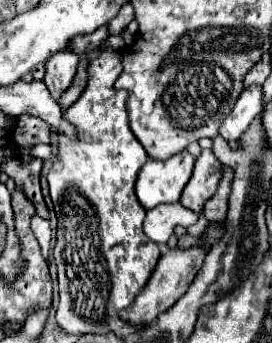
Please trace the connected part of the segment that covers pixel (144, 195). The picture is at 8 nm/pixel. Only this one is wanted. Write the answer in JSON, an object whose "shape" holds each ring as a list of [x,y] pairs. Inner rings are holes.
{"shape":[[[180,151],[168,161],[148,159],[136,179],[136,195],[144,209],[152,209],[162,203],[178,203],[182,189],[192,177],[194,157],[188,151]]]}

